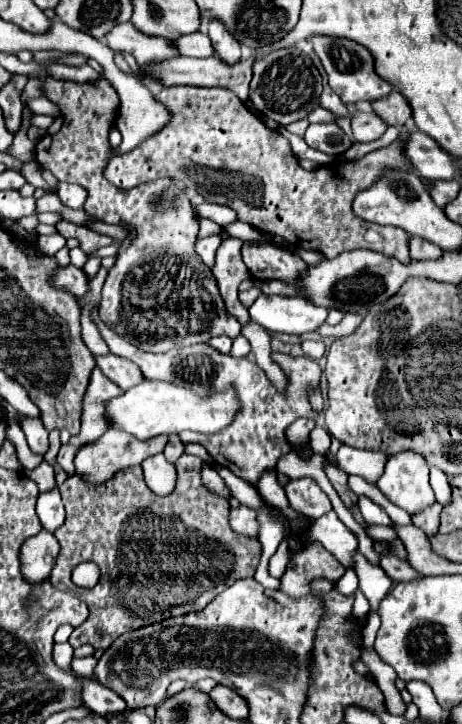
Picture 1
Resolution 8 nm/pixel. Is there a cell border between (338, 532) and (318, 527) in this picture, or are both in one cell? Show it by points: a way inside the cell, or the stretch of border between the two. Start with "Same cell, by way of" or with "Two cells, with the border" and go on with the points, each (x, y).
Same cell, by way of (328, 535)

